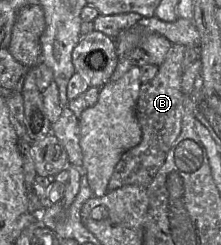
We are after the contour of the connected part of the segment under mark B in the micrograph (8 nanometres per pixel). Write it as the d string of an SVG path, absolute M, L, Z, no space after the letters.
M172 44L165 60L158 66L156 76L140 86L136 105L136 117L141 129L141 140L126 151L109 179L108 191L126 185L147 188L164 164L167 154L181 131L184 94L181 91L184 45Z

